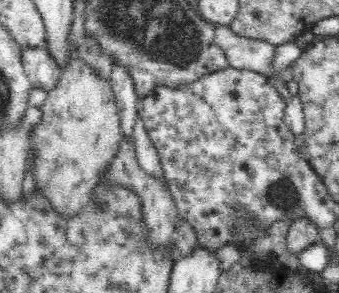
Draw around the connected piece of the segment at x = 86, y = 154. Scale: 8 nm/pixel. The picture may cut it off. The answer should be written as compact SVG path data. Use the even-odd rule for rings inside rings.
M77 54L62 67L60 80L43 102L42 120L33 132L37 185L65 215L88 202L98 176L111 164L121 144L121 115L110 79Z

